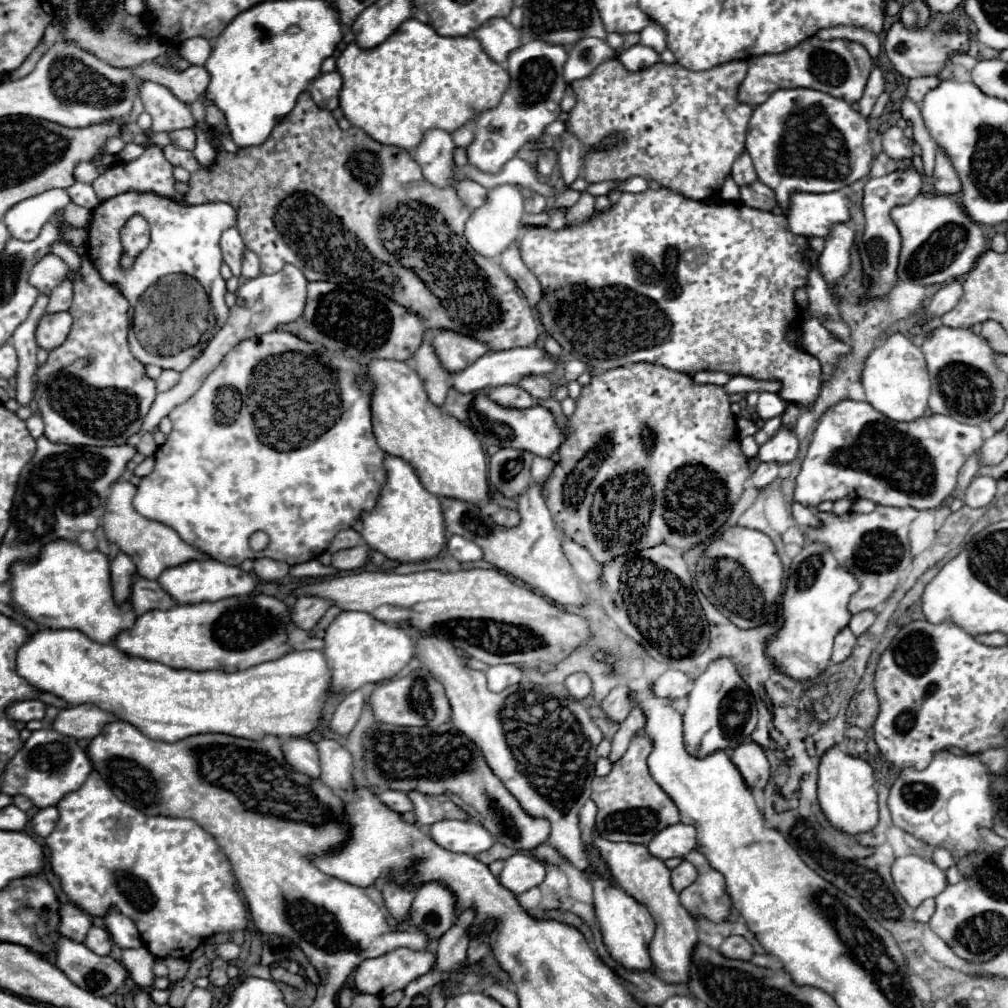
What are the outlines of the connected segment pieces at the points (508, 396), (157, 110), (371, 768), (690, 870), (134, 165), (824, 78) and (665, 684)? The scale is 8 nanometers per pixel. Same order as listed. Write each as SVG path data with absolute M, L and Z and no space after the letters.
M519 386L491 388L489 398L503 408L517 408L517 410L525 410L525 408L531 408L535 404L535 400L525 390L521 390Z
M141 82L139 98L145 106L145 112L151 114L153 118L153 126L151 126L153 134L195 126L195 118L189 106L177 100L169 88L157 82Z
M375 722L363 738L363 748L363 774L375 788L399 792L419 790L427 796L447 794L459 808L485 826L497 842L515 850L533 850L549 838L551 824L545 818L535 818L521 808L519 800L487 766L475 742L459 732L453 722L437 728L405 728Z
M683 860L673 872L671 872L671 884L673 884L673 890L679 894L681 890L685 890L693 880L697 878L697 870L691 862Z
M149 146L137 160L131 162L117 162L113 164L105 174L101 174L95 182L93 188L99 196L99 200L107 200L113 198L115 194L127 192L127 190L139 190L139 192L153 192L165 198L173 198L175 196L175 178L173 178L173 166L165 160L163 150L157 146Z
M817 36L807 38L807 42L801 42L799 46L787 52L753 56L747 62L749 62L749 72L739 86L739 100L751 106L763 104L769 98L769 94L773 94L779 88L799 88L799 86L827 92L835 98L843 98L849 104L859 102L865 90L867 78L875 64L869 52L857 42L849 42L849 40L823 42Z
M667 670L665 674L661 674L653 686L653 694L659 696L659 698L669 698L669 700L675 700L675 698L683 698L691 692L691 686L693 686L693 680L681 672L681 670Z

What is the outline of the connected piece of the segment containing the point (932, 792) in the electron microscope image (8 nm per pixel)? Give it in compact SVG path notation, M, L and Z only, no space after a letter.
M943 752L935 754L933 762L925 770L901 770L887 804L893 824L929 846L975 852L981 846L979 826L993 828L989 770L979 762L977 754L955 756Z

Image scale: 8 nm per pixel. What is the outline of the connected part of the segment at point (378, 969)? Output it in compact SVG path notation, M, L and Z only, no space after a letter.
M397 948L397 950L391 950L391 952L383 954L383 956L363 960L355 970L355 988L359 992L365 992L365 994L387 996L387 994L391 994L395 990L405 990L405 986L409 982L421 978L433 966L435 966L435 954L433 952L429 952L429 950L417 952L417 950L411 950L411 948Z

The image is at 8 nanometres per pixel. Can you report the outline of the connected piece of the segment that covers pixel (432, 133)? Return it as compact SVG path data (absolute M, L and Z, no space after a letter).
M429 130L415 150L413 158L419 162L423 176L437 188L447 188L455 182L455 142L445 130Z

